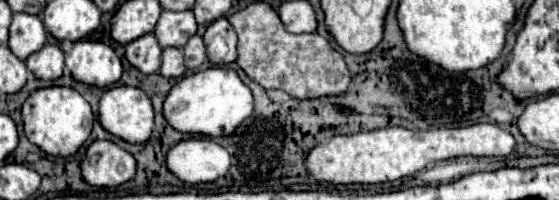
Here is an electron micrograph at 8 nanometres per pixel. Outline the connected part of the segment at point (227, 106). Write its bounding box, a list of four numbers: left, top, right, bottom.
[163,67,253,137]

